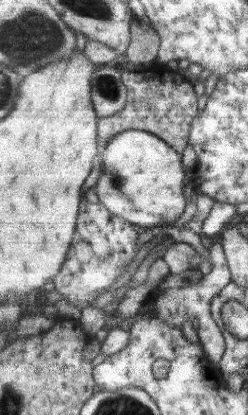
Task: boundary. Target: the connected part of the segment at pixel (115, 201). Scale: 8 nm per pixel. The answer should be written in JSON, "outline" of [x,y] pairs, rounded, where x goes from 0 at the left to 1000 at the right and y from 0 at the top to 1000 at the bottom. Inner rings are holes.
{"outline":[[[569,311],[488,318],[419,357],[407,393],[419,422],[387,458],[423,499],[460,516],[488,516],[577,552],[706,537],[754,511],[746,446],[766,429],[738,369],[637,323]]]}

